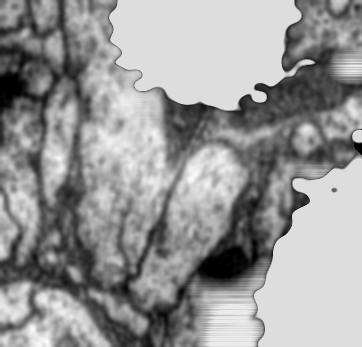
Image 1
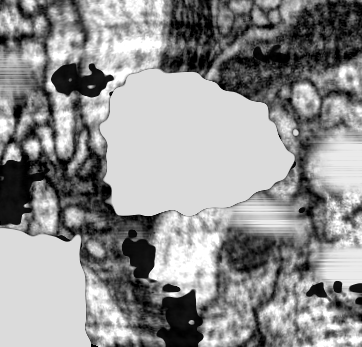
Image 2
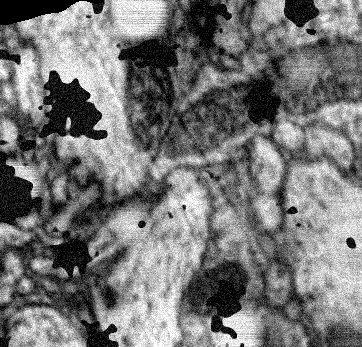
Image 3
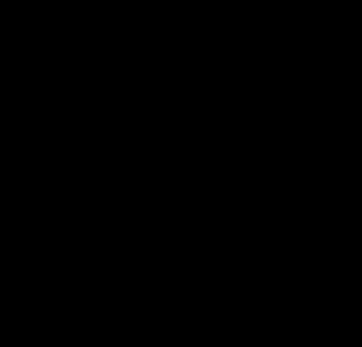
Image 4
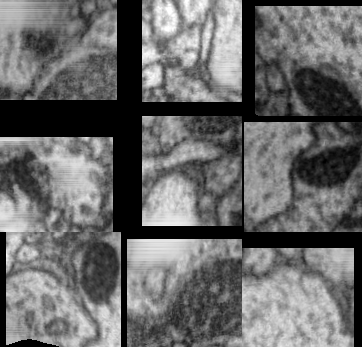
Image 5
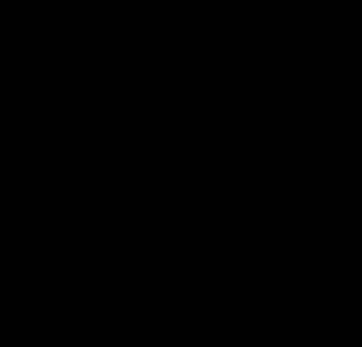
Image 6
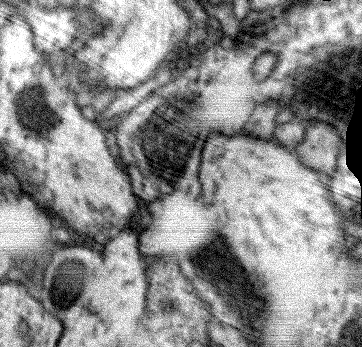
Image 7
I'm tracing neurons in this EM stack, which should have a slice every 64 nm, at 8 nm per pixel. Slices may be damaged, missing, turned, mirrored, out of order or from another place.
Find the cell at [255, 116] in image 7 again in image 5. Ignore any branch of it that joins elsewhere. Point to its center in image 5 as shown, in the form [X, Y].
[260, 255]

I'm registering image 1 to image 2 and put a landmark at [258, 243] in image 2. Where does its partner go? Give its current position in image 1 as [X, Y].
[232, 273]

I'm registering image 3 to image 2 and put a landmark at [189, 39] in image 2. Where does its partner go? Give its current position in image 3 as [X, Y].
[151, 95]

